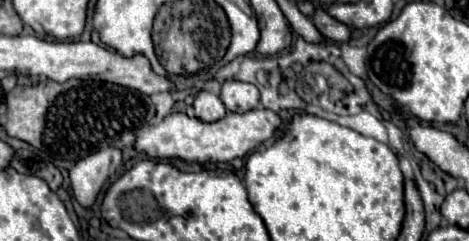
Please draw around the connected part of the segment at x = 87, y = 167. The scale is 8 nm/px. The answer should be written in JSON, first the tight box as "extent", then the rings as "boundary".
{"extent":[70,148,122,208],"boundary":[[[102,148],[76,162],[70,170],[70,182],[80,206],[90,208],[96,202],[102,186],[110,176],[114,176],[120,162],[122,154],[116,148]]]}

